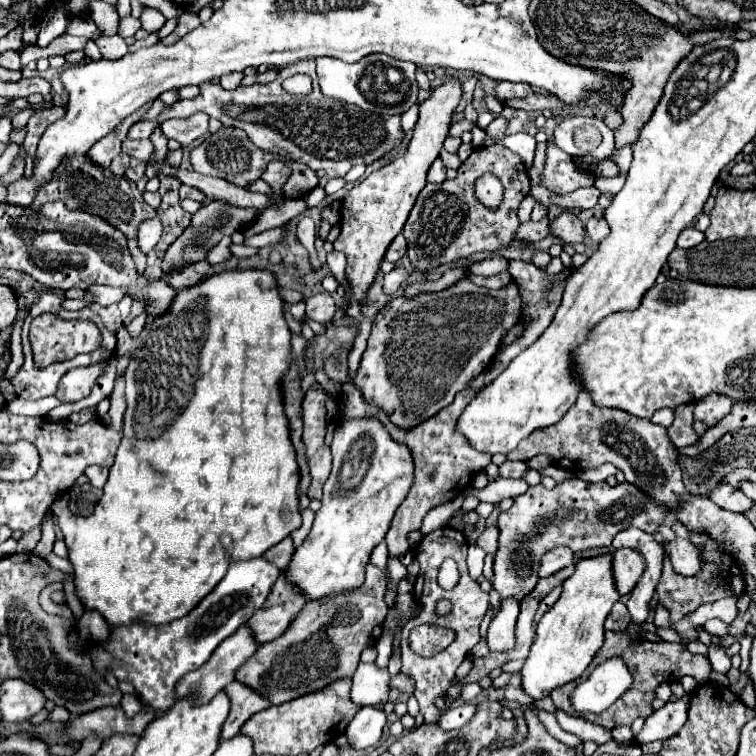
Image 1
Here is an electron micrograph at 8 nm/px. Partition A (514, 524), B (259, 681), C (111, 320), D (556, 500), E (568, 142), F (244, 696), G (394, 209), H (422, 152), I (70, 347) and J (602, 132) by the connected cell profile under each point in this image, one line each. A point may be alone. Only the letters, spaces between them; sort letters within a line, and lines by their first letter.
A D
B
C
E J
F
G H
I

